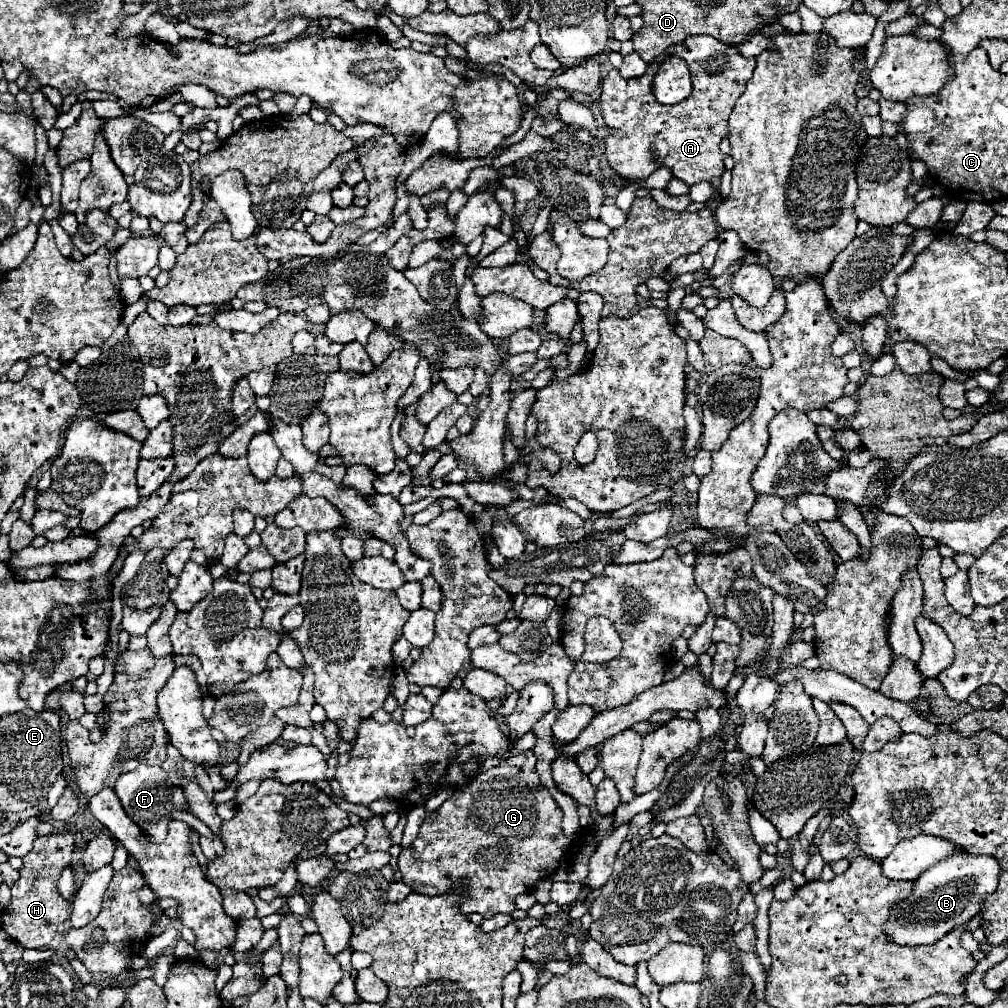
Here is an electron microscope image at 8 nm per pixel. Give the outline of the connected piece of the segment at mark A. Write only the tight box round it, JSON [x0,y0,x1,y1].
[600,35,756,185]

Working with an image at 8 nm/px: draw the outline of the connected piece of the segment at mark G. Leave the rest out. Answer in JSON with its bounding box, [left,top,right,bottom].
[398,749,568,919]

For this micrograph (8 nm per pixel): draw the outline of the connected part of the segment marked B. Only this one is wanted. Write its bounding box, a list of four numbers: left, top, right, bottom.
[882,851,1000,945]

